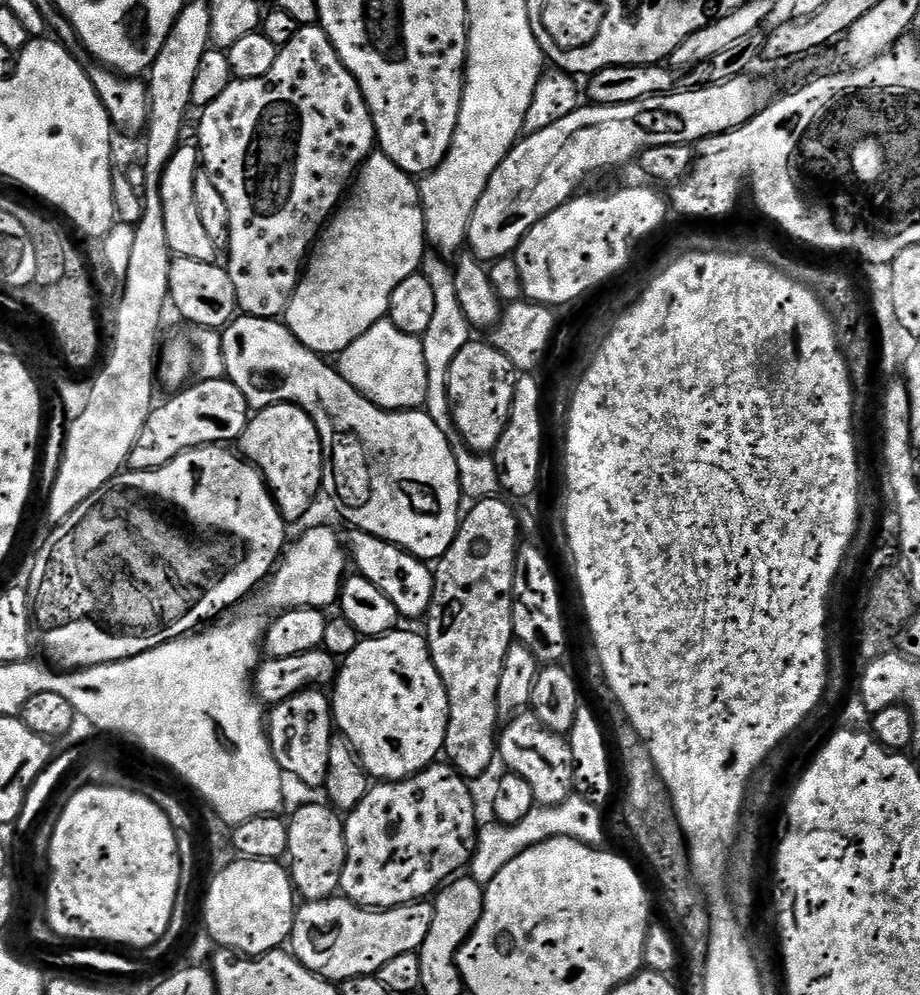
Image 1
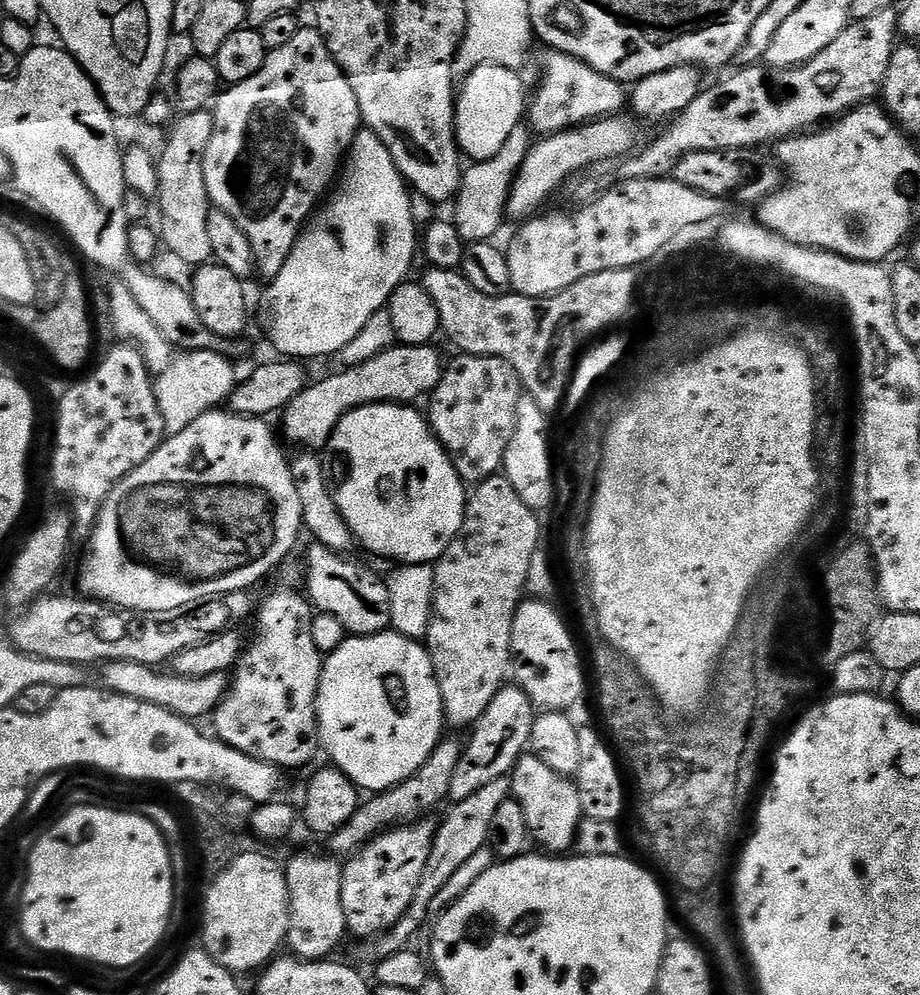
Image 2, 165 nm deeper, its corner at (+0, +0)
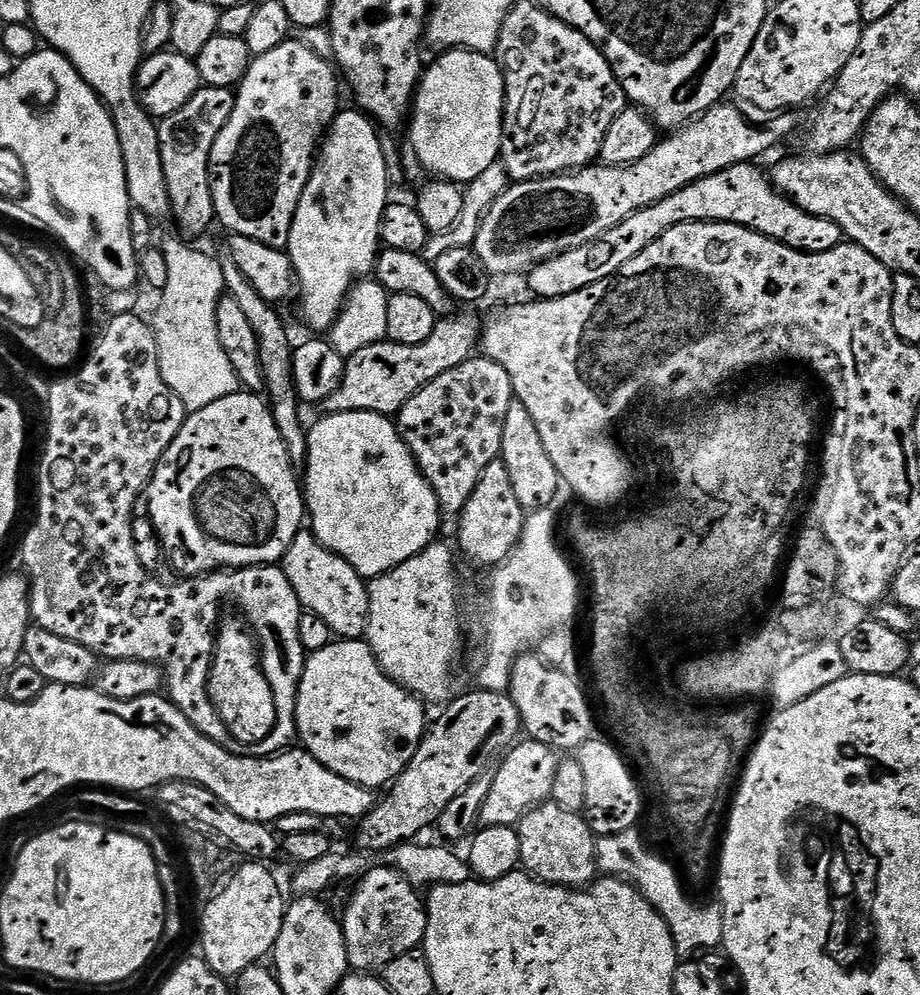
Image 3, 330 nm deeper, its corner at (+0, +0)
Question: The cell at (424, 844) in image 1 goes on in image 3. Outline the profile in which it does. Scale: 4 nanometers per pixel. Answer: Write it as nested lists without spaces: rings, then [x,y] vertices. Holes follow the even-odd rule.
[[[395,866],[368,869],[355,881],[354,887],[352,901],[344,916],[342,912],[348,966],[353,973],[379,973],[390,962],[394,962],[394,958],[415,952],[423,945],[428,909],[416,885],[411,884]]]

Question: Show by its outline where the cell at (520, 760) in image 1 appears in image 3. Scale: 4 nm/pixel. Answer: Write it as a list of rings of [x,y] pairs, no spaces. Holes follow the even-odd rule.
[[[545,802],[532,808],[515,825],[520,839],[520,862],[523,871],[547,884],[583,889],[597,879],[596,838],[581,813],[564,810],[562,806]]]

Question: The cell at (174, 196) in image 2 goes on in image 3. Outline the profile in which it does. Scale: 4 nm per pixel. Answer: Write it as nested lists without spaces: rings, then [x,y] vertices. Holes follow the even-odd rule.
[[[202,86],[174,114],[159,121],[160,145],[162,146],[162,170],[166,170],[166,190],[170,190],[172,216],[185,237],[200,236],[211,224],[217,223],[216,207],[210,182],[210,150],[214,150],[214,138],[222,134],[222,126],[230,122],[236,94],[230,88]]]

